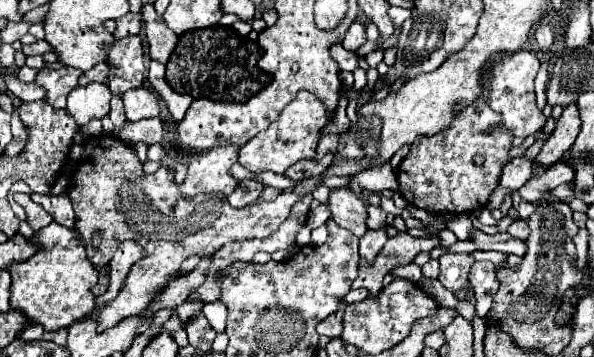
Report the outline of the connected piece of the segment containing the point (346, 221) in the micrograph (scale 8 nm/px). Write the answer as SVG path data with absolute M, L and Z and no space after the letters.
M348 188L331 190L328 199L328 210L332 214L332 220L338 226L350 230L358 238L364 236L368 214L366 214L366 204L358 194L354 194Z

